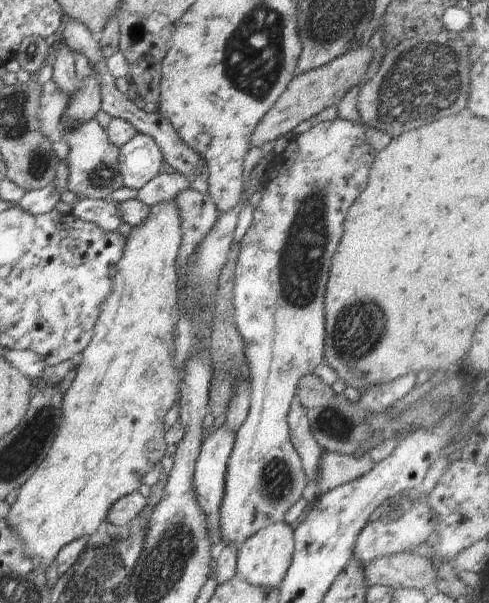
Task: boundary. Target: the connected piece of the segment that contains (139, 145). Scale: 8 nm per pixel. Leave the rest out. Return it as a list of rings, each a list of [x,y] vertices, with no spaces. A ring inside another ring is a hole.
[[[139,132],[119,148],[119,153],[120,175],[126,188],[141,189],[160,174],[165,163],[154,139]]]

